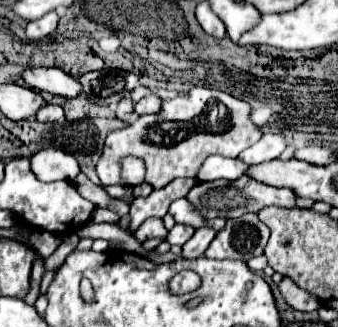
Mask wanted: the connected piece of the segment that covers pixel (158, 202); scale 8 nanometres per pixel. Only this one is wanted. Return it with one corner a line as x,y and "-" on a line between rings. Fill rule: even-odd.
176,179
162,189
154,189
148,197
136,197
130,205
130,225
128,231
134,233
146,219
164,217
172,201
186,197
190,189
196,185
196,179

